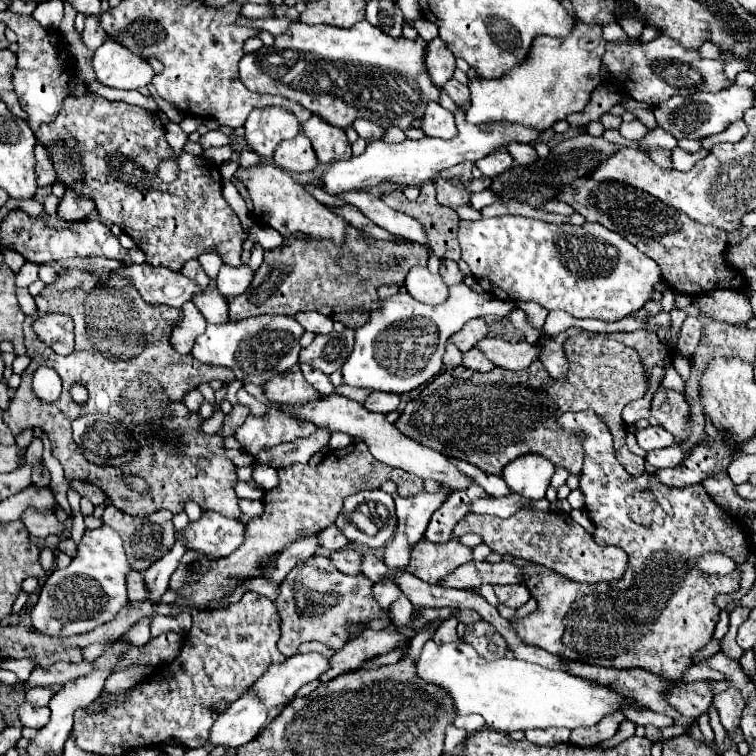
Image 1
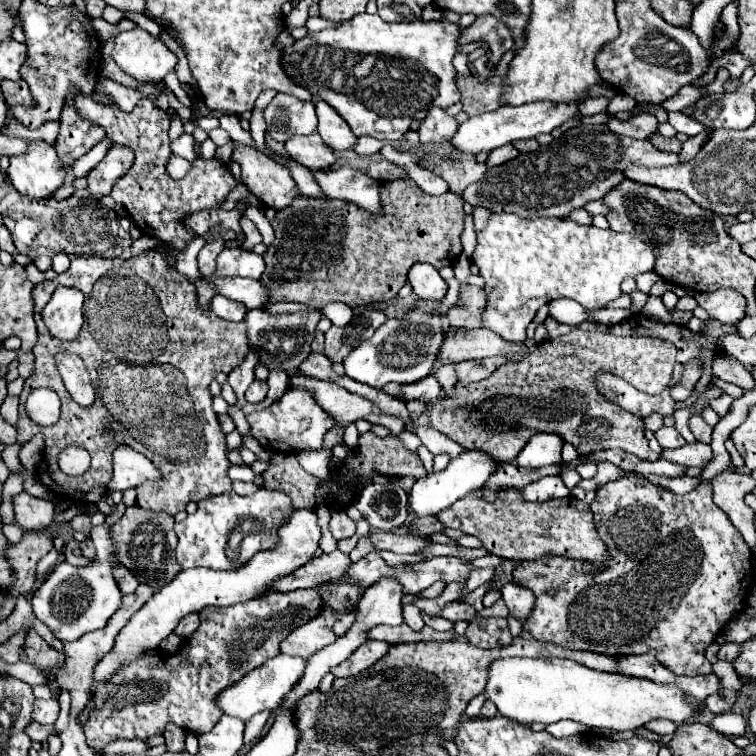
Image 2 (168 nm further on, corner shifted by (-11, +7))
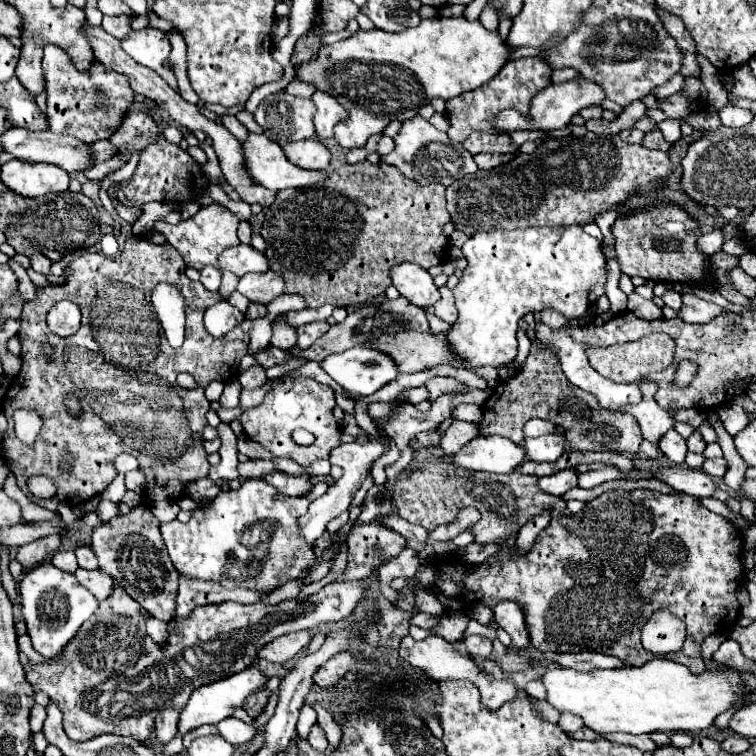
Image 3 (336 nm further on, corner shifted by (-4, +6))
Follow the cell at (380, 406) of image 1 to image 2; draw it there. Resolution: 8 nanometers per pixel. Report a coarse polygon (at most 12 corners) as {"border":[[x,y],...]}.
{"border":[[434,374],[402,386],[404,402],[436,402],[442,386]]}

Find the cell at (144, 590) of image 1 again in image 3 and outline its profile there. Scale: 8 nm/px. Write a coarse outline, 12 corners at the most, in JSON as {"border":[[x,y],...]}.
{"border":[[77,569],[77,581],[99,601],[107,599],[115,587],[113,577]]}

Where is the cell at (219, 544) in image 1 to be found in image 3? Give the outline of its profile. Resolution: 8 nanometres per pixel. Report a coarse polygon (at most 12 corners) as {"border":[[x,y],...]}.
{"border":[[247,479],[161,523],[189,579],[273,591],[315,561],[289,499]]}

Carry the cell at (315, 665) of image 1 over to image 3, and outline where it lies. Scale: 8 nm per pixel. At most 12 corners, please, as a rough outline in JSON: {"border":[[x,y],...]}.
{"border":[[257,667],[193,691],[179,733],[231,717],[269,681]]}

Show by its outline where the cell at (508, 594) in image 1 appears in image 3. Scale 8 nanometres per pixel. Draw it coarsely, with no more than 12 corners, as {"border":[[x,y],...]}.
{"border":[[515,601],[493,607],[499,627],[515,647],[525,649],[529,633],[525,615]]}

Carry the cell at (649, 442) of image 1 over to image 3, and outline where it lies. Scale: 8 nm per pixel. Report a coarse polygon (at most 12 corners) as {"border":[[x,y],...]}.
{"border":[[669,429],[659,449],[673,463],[683,463],[687,453],[685,439]]}

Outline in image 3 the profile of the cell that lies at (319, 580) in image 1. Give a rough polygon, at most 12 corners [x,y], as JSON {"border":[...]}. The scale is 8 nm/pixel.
{"border":[[295,631],[267,643],[259,657],[287,663],[311,643],[311,633]]}

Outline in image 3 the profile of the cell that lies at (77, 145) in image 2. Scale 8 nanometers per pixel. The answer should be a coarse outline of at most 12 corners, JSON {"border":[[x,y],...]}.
{"border":[[45,45],[49,129],[109,139],[135,97],[97,61]]}

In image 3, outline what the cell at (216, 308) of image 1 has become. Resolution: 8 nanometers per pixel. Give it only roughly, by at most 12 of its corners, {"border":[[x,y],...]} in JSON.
{"border":[[221,299],[205,311],[213,337],[229,333],[245,315]]}

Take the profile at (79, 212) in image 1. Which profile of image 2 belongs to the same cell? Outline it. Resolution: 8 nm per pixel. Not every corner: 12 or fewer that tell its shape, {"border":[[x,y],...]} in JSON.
{"border":[[112,146],[88,174],[92,194],[110,194],[134,164],[128,146]]}

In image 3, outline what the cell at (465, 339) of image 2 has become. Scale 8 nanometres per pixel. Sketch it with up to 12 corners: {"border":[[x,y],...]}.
{"border":[[399,331],[375,347],[401,373],[435,365],[463,365],[445,333]]}

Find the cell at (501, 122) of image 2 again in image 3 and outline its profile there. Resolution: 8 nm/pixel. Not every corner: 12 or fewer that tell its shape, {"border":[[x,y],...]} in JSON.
{"border":[[583,77],[549,85],[519,111],[493,117],[497,133],[553,131],[583,107],[603,89]]}

